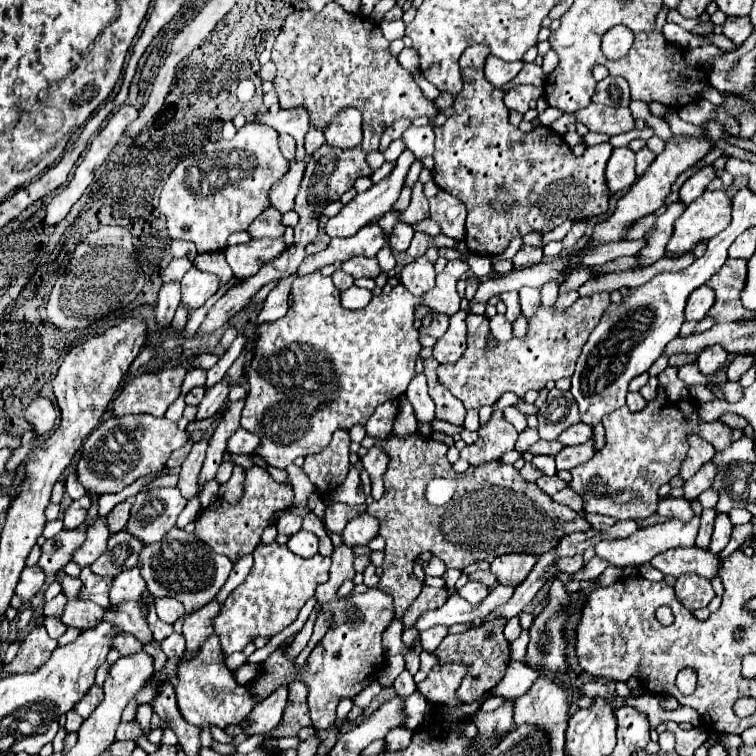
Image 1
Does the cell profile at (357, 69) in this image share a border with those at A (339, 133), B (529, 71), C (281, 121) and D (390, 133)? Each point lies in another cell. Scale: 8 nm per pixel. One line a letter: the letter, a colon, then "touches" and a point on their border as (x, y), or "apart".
A: touches (361, 123)
B: apart
C: touches (300, 108)
D: touches (390, 125)

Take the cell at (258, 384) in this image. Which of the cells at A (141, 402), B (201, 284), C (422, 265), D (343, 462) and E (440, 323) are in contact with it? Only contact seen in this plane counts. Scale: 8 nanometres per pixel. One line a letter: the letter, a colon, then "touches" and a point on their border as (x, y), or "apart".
A: apart
B: apart
C: touches (416, 295)
D: touches (329, 442)
E: touches (430, 308)

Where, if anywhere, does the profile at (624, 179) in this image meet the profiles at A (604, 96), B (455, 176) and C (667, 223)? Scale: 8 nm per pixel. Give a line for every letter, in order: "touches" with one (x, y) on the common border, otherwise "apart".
A: apart
B: touches (605, 173)
C: apart

